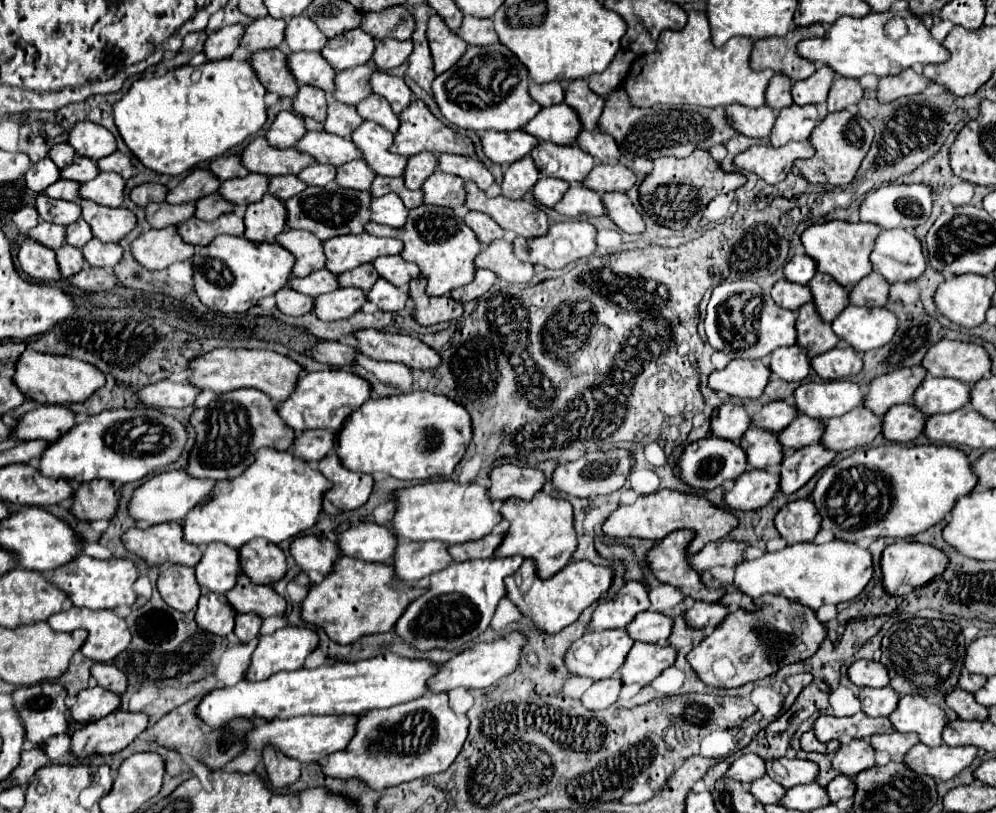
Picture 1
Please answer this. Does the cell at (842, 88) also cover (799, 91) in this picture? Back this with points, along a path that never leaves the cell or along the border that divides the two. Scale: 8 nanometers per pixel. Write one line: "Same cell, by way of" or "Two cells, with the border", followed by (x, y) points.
Two cells, with the border (827, 101), (829, 90), (833, 85), (833, 80), (837, 76)

